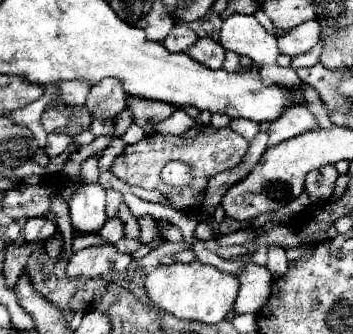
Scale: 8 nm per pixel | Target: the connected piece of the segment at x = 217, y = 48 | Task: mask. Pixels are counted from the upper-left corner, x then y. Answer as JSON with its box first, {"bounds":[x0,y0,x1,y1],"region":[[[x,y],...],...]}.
{"bounds":[186,38,224,68],"region":[[[200,38],[192,48],[186,50],[186,54],[208,68],[222,68],[224,64],[224,48],[212,38]]]}

